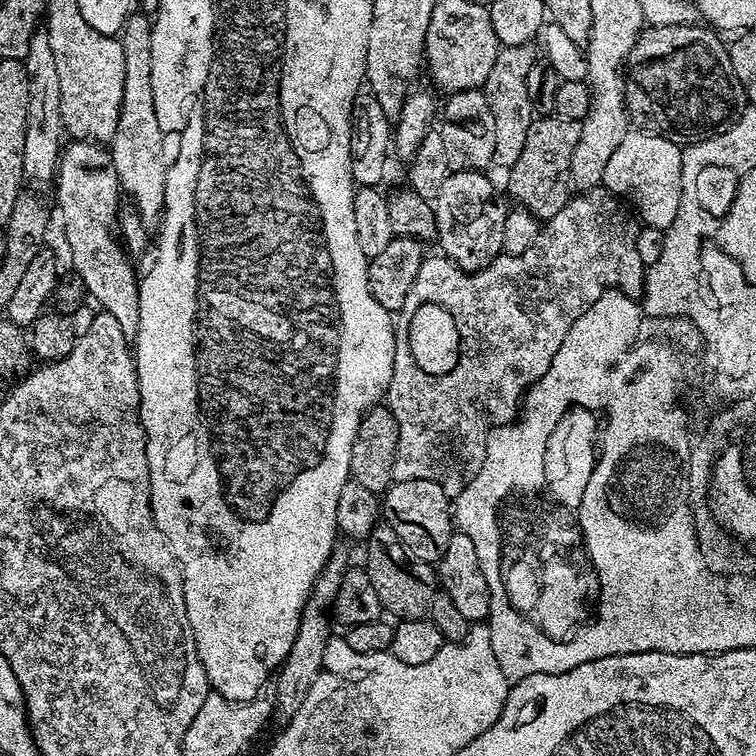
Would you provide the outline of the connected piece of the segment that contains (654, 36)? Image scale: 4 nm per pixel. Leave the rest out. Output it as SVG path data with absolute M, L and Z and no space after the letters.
M658 24L641 31L626 61L624 86L628 118L637 129L655 132L675 144L687 146L730 130L744 117L747 94L731 65L731 54L725 41L715 35L719 36L711 27L694 24Z

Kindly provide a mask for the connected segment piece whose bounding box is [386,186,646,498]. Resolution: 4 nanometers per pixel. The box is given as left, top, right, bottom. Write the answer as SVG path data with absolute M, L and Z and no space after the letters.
M601 186L591 188L588 192L580 192L573 195L563 206L557 207L551 213L547 221L543 221L538 238L522 254L509 256L501 254L495 256L491 262L476 272L465 272L449 260L443 254L425 255L422 266L418 266L418 278L414 278L414 286L410 286L410 294L406 294L406 302L400 307L394 320L396 330L396 349L394 350L394 370L390 378L390 386L386 393L386 406L394 414L394 422L398 422L398 450L394 454L394 470L392 478L395 482L414 482L425 480L426 482L438 482L442 490L449 498L455 498L459 492L466 490L466 486L482 470L482 464L486 456L485 442L488 433L493 428L509 423L508 416L517 411L521 403L524 391L536 384L550 370L550 362L554 362L554 354L558 354L558 346L566 338L570 326L578 322L578 318L589 308L596 299L608 290L619 290L625 296L640 298L644 295L644 277L646 265L638 256L635 246L637 229L632 228L633 217L628 217L629 209L617 197L613 196L607 188Z

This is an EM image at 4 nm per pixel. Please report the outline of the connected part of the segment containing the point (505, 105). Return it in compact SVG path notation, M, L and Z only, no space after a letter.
M531 43L518 46L501 47L494 58L494 66L490 69L490 78L486 78L482 89L486 102L490 102L490 114L494 114L494 158L495 167L511 170L514 162L518 162L518 154L522 154L522 146L526 146L528 127L534 119L534 109L530 102L528 75L530 66L538 63L538 52Z

